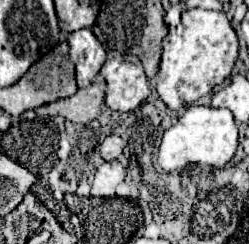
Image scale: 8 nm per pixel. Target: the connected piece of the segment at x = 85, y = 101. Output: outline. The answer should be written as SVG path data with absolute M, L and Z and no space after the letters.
M98 78L88 88L78 90L74 96L44 104L36 110L38 116L58 116L62 114L66 120L76 124L88 124L94 118L100 116L106 96L106 82L104 78Z

